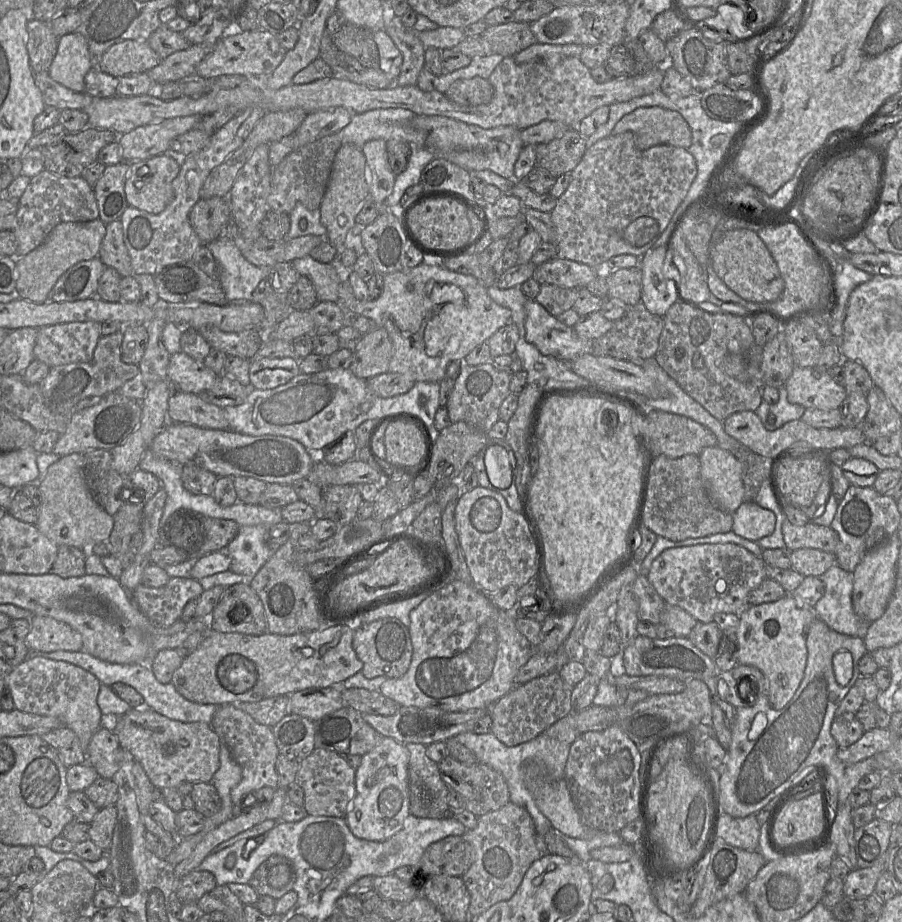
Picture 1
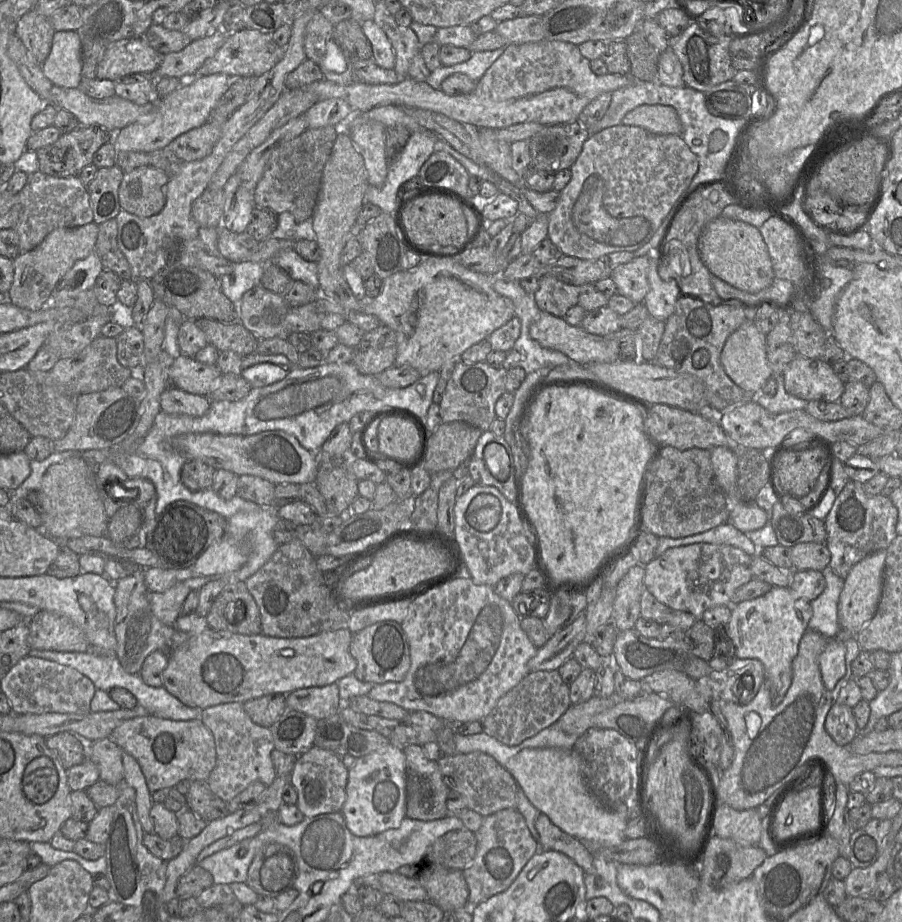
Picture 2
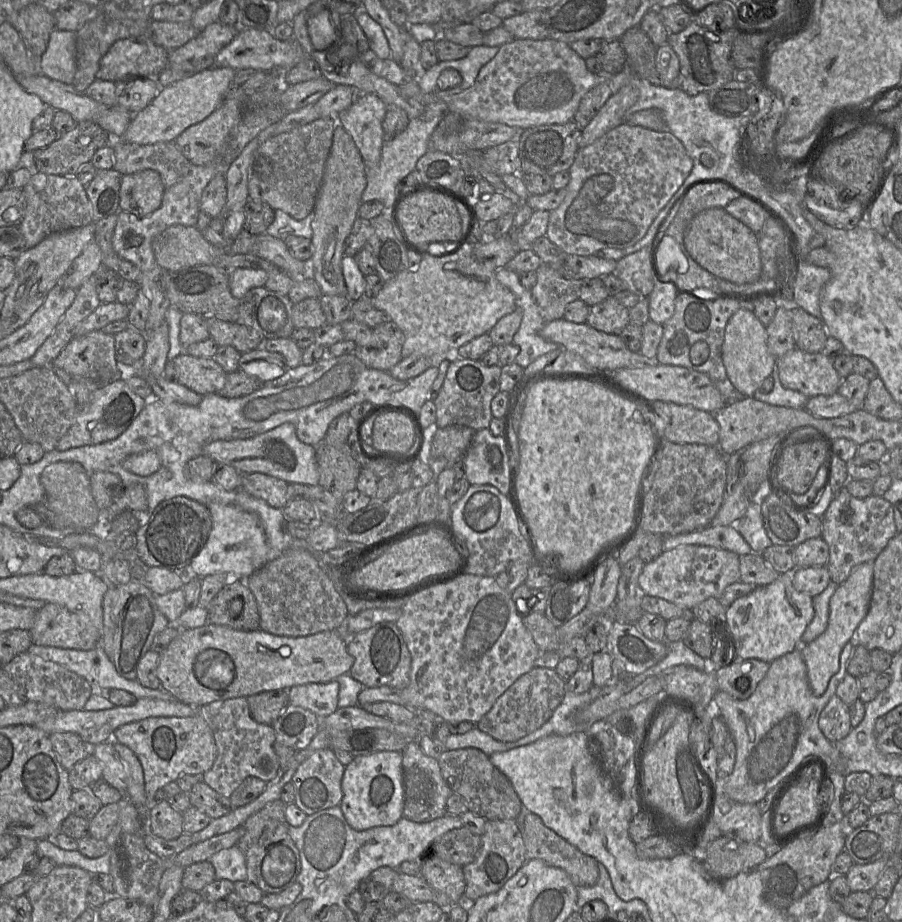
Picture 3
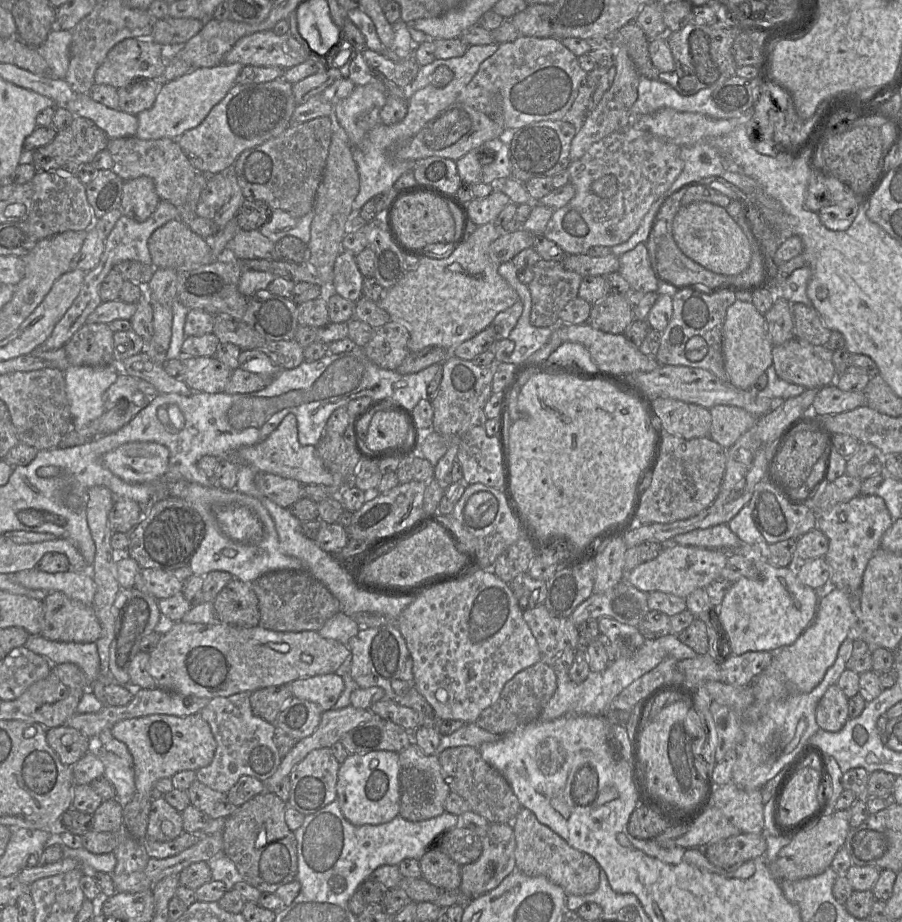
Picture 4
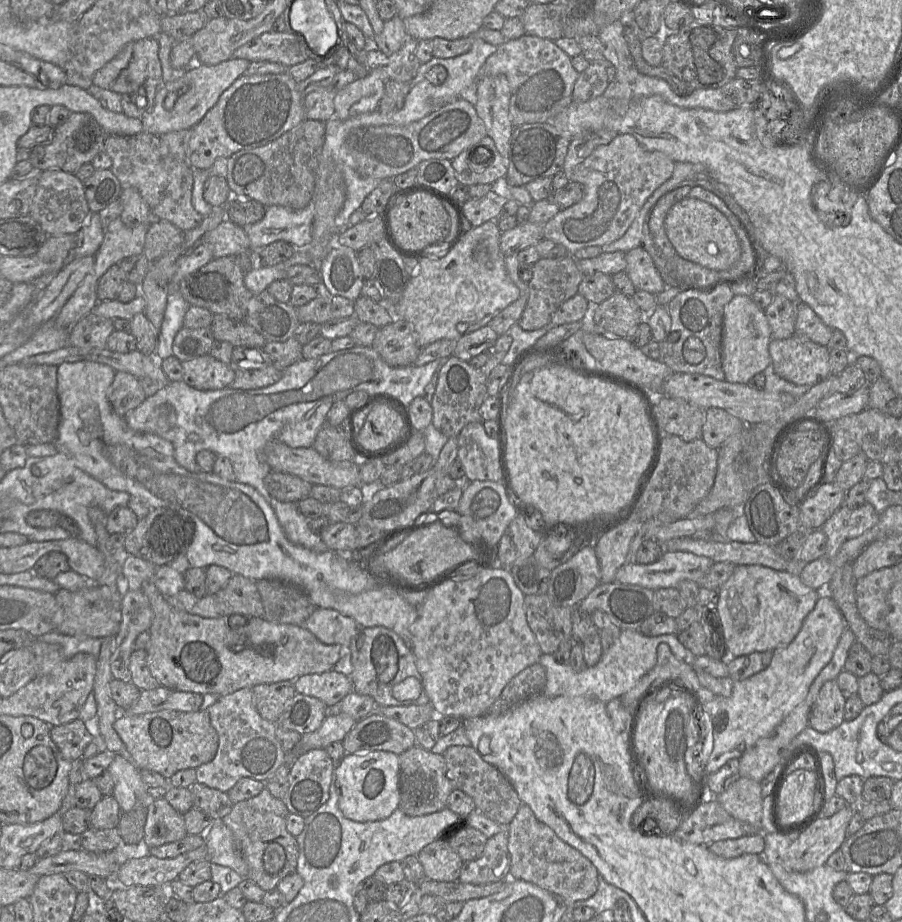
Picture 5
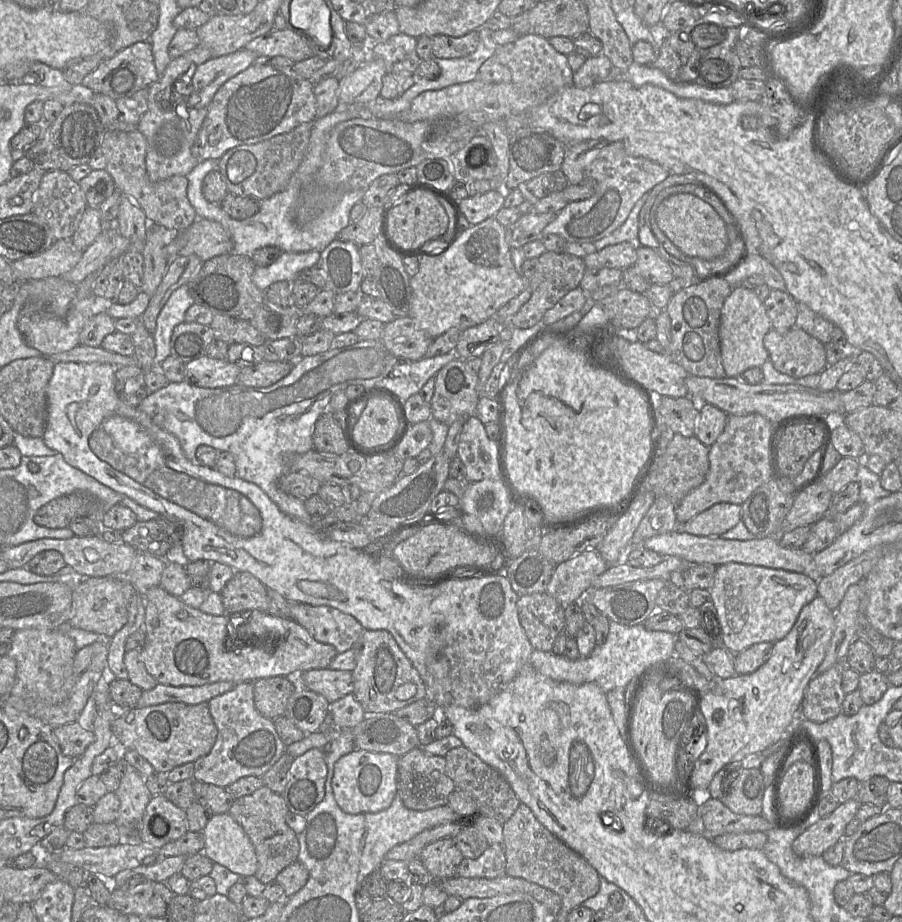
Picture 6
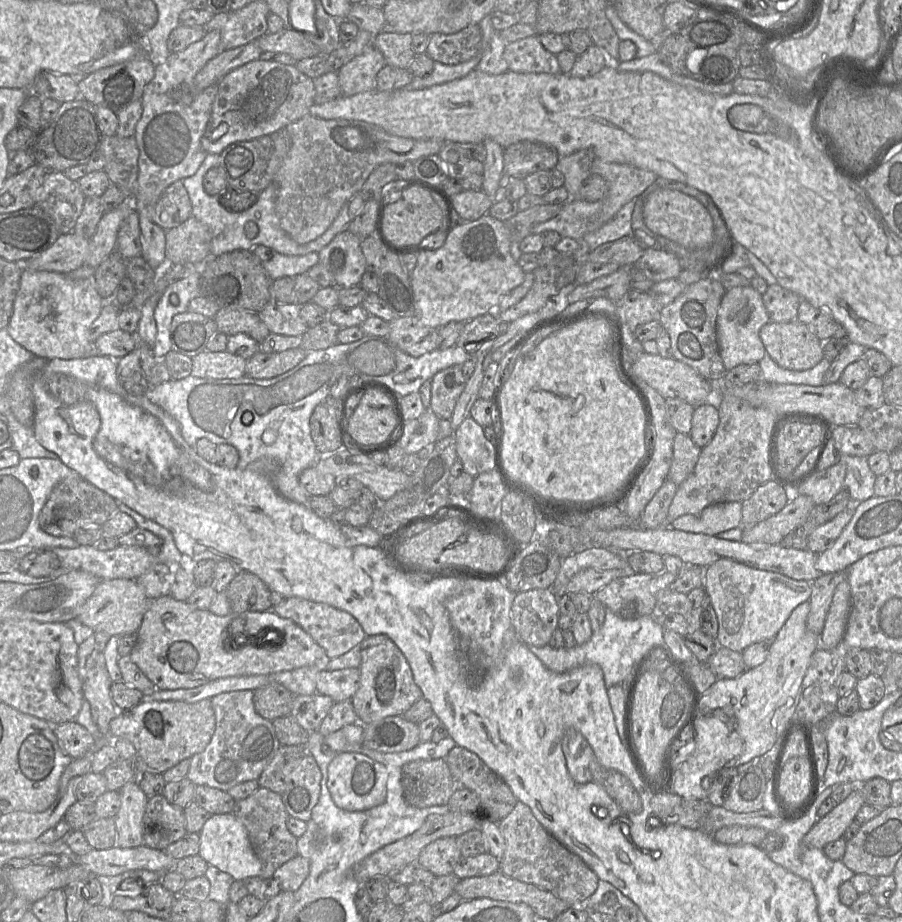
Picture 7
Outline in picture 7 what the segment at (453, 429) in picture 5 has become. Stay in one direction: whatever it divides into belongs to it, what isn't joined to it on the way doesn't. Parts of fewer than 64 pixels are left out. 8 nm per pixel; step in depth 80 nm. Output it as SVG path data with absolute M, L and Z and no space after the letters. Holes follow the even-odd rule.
M453 365L437 374L432 379L430 409L439 419L451 419L458 398L463 392L467 380L461 365Z

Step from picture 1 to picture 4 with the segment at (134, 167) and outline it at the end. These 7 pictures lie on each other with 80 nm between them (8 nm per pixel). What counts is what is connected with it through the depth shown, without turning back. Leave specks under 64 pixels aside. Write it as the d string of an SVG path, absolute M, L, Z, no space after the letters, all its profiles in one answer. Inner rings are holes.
M147 176L124 181L120 209L122 214L137 221L146 221L156 210L160 198L154 181Z

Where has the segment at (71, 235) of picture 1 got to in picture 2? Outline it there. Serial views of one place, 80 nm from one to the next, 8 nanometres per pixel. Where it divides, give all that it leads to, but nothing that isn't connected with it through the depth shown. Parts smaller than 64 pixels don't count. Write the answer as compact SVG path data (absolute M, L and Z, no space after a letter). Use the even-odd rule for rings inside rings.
M94 221L78 227L59 228L52 231L33 250L23 252L13 259L14 279L7 301L13 305L37 311L50 303L51 294L61 278L73 265L95 251L99 225Z

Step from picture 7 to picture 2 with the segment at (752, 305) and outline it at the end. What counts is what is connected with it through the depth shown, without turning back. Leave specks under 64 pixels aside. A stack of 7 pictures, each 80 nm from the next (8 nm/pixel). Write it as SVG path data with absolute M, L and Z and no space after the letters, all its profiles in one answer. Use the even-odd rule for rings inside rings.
M749 319L727 338L720 355L720 362L730 379L747 392L761 393L766 381L774 376L767 360L766 335L761 333Z

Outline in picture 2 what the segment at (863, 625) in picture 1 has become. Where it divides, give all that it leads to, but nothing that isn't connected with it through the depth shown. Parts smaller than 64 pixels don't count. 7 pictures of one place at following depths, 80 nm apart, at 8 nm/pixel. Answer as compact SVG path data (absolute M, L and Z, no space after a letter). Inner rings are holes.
M829 566L822 573L826 587L822 594L811 601L813 615L808 623L808 629L834 638L840 632L838 603L845 579L840 578Z

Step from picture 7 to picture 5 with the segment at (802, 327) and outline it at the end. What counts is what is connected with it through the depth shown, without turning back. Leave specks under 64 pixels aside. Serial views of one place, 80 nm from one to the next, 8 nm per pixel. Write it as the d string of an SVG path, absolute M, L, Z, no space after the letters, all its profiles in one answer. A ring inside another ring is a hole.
M797 334L787 339L772 339L769 353L776 374L794 384L813 386L831 375L829 347L816 344Z

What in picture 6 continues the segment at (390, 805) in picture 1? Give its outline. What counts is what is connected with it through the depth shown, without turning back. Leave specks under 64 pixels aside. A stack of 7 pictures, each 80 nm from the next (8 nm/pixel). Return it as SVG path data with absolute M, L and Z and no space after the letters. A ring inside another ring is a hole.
M355 749L334 765L332 789L336 803L348 814L376 813L387 809L397 793L398 757L390 753Z

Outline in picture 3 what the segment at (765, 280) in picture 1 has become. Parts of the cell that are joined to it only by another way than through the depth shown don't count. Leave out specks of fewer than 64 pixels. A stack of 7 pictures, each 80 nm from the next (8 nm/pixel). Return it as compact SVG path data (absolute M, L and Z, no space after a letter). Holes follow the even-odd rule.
M710 208L706 209L700 213L698 213L693 220L690 222L688 225L685 235L684 235L684 246L687 251L687 253L691 256L691 258L696 261L702 268L710 272L711 274L728 280L730 282L736 283L736 284L747 284L747 283L753 283L756 282L762 272L762 261L761 261L761 256L760 256L760 249L759 249L759 244L758 244L758 235L755 234L749 227L747 227L744 223L739 221L738 219L734 218L731 216L725 208Z

